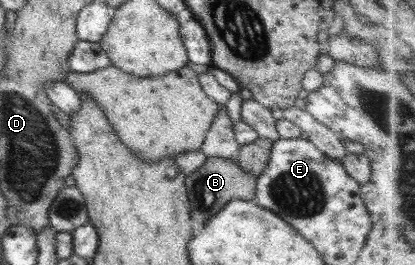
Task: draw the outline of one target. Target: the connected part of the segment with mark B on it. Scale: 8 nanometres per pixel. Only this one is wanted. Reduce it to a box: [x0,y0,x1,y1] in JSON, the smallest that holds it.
[184,157,255,234]

